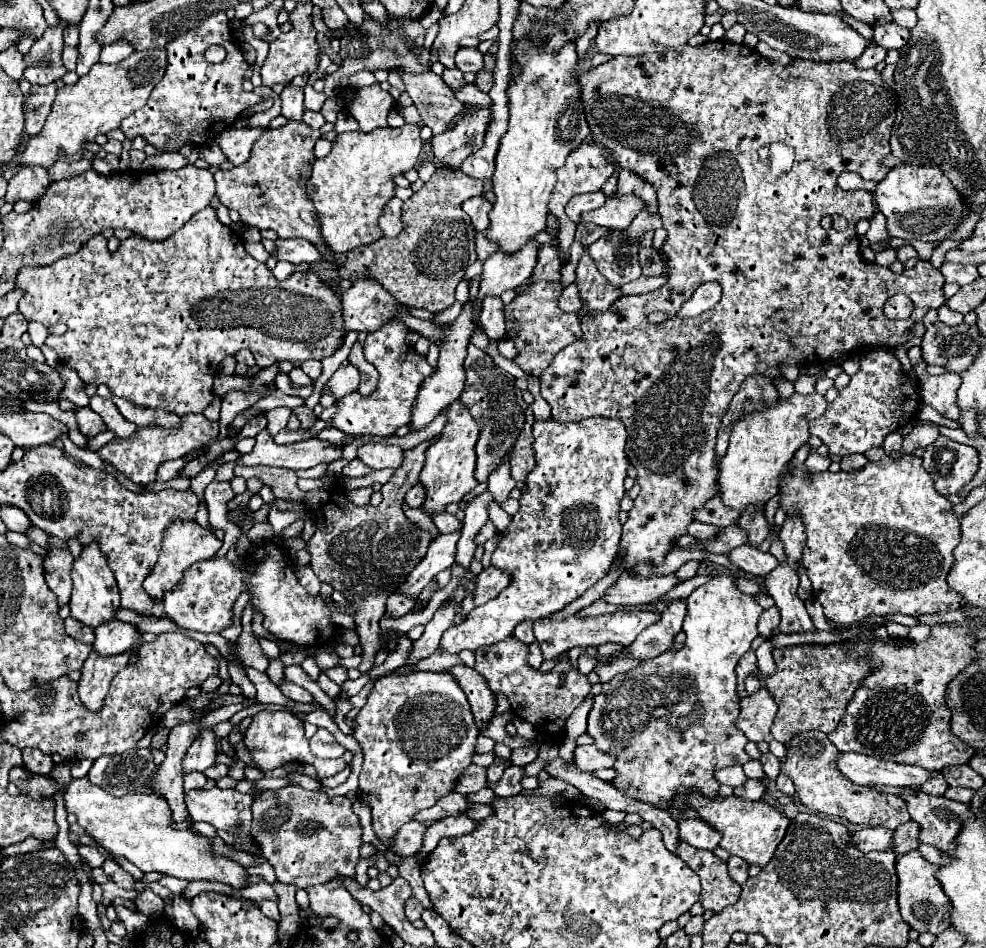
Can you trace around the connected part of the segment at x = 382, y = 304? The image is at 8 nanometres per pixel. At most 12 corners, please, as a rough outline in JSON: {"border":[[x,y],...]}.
{"border":[[353,275],[341,299],[345,333],[401,319],[439,343],[443,331],[415,319],[377,281]]}

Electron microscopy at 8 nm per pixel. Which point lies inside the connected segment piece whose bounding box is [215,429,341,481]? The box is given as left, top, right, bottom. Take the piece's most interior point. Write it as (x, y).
(307, 454)

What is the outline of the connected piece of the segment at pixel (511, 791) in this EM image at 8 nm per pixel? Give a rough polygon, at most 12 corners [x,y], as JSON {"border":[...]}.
{"border":[[507,767],[501,781],[493,783],[495,795],[513,797],[521,793],[517,767]]}

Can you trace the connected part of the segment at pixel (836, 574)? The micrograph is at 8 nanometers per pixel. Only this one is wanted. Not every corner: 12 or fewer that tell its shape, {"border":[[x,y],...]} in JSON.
{"border":[[921,457],[781,477],[825,617],[955,611]]}

